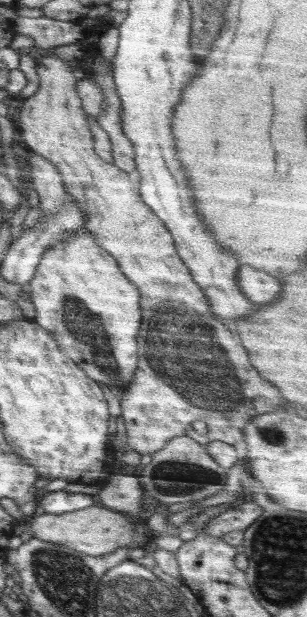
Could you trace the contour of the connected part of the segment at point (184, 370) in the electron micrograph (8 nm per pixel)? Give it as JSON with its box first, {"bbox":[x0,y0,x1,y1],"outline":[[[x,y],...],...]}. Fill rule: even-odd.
{"bbox":[19,48,285,455],"outline":[[[53,48],[47,49],[36,65],[36,73],[40,82],[37,92],[27,97],[19,106],[21,143],[26,149],[47,158],[59,170],[59,176],[67,192],[88,214],[84,228],[91,232],[96,246],[115,258],[122,274],[139,288],[140,294],[143,294],[140,298],[141,308],[145,310],[143,322],[157,318],[161,312],[167,314],[163,320],[163,326],[167,328],[141,328],[139,338],[136,339],[139,342],[138,368],[133,374],[133,382],[127,386],[120,399],[129,448],[137,450],[141,455],[152,455],[157,450],[161,450],[171,438],[183,435],[193,438],[202,445],[221,440],[239,447],[242,445],[243,430],[247,423],[254,416],[270,413],[276,408],[285,408],[284,398],[281,398],[279,390],[273,383],[263,380],[259,372],[249,364],[247,350],[241,348],[231,338],[233,334],[211,316],[211,312],[207,310],[209,308],[207,298],[203,296],[201,288],[193,282],[189,270],[179,258],[171,234],[164,223],[142,202],[137,179],[95,154],[93,148],[95,140],[87,122],[88,115],[83,110],[79,94],[75,92],[75,85],[79,80],[75,78],[68,62],[58,58]],[[195,420],[207,424],[206,434],[199,434],[192,427],[192,422]]]}

